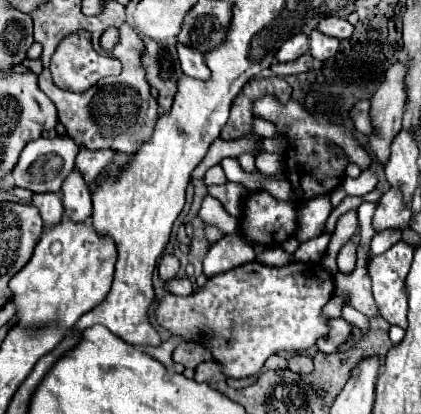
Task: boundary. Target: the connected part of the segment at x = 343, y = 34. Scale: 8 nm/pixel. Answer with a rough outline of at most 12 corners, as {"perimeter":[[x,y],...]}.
{"perimeter":[[322,18],[318,30],[338,40],[350,38],[354,26],[346,18]]}

